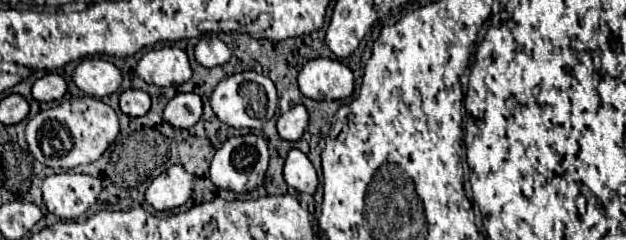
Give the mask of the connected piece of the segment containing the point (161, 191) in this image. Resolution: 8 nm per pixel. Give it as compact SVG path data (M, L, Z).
M172 166L152 180L146 190L146 202L156 210L172 210L192 196L194 176L182 166Z

